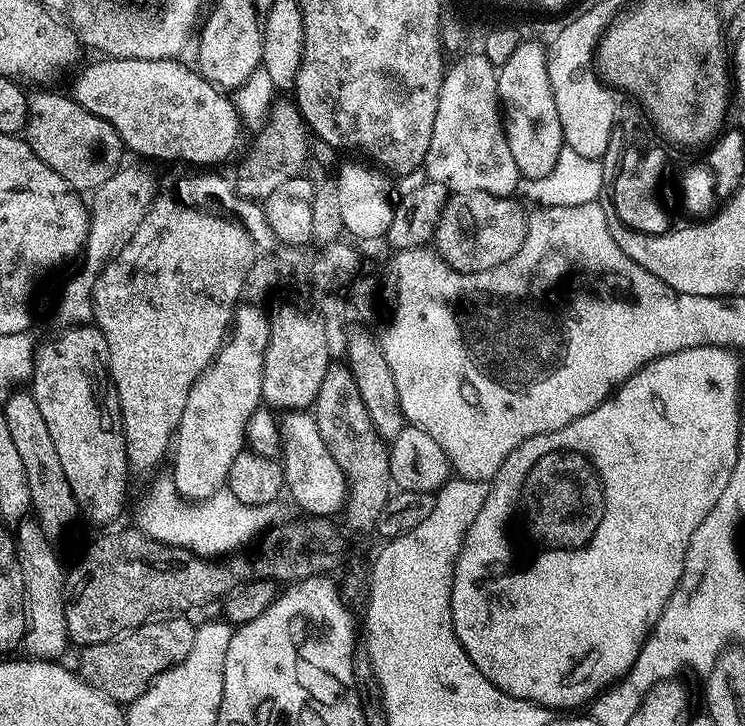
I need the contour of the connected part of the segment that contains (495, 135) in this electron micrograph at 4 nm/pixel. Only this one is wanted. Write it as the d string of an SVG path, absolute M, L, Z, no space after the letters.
M476 52L460 61L453 67L452 65L445 71L442 90L439 91L438 111L434 118L434 133L431 134L430 148L427 150L424 159L424 173L428 180L444 184L451 193L457 192L482 192L490 193L495 196L512 196L518 189L522 179L518 166L514 163L514 154L510 151L508 139L505 136L503 113L499 105L499 96L497 94L497 69L488 61L482 52Z

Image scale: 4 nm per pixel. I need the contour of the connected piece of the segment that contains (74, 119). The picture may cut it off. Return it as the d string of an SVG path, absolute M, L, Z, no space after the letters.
M28 92L28 117L22 133L30 150L74 190L95 190L121 167L126 147L114 126L84 109L71 95Z

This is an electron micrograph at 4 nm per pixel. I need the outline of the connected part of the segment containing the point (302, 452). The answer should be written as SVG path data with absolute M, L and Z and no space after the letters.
M288 410L279 417L278 425L287 495L292 495L293 502L309 517L335 517L335 512L337 515L343 509L347 482L319 434L315 415L308 410Z

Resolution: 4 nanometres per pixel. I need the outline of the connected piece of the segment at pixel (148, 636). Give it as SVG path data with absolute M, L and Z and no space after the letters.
M160 618L155 622L141 624L138 628L131 628L129 632L123 632L122 635L110 638L106 642L81 647L80 668L78 667L80 679L121 706L131 704L160 675L182 663L186 654L190 654L197 625L184 619L188 618Z

